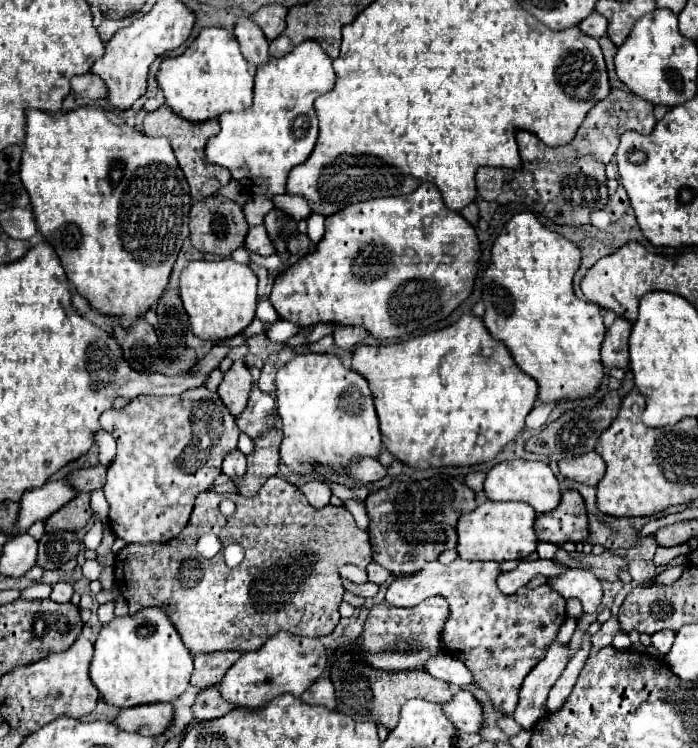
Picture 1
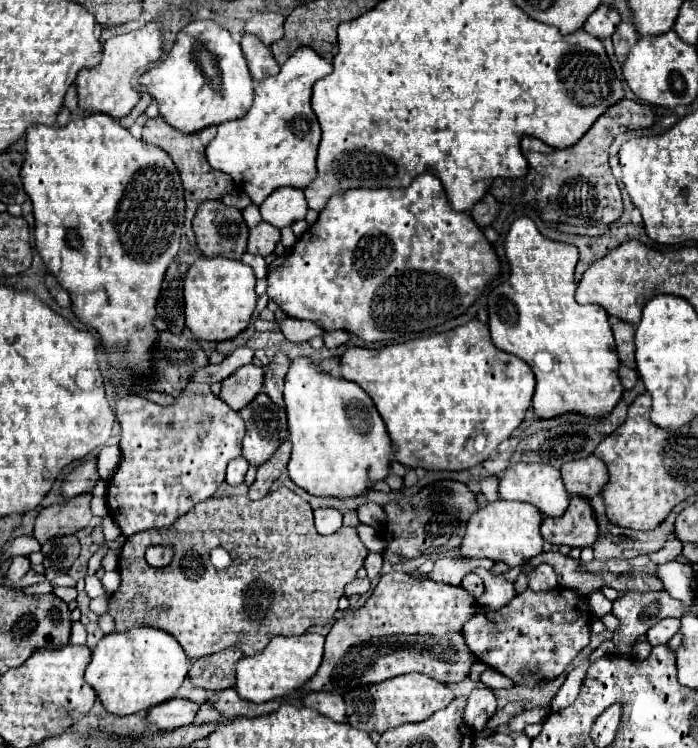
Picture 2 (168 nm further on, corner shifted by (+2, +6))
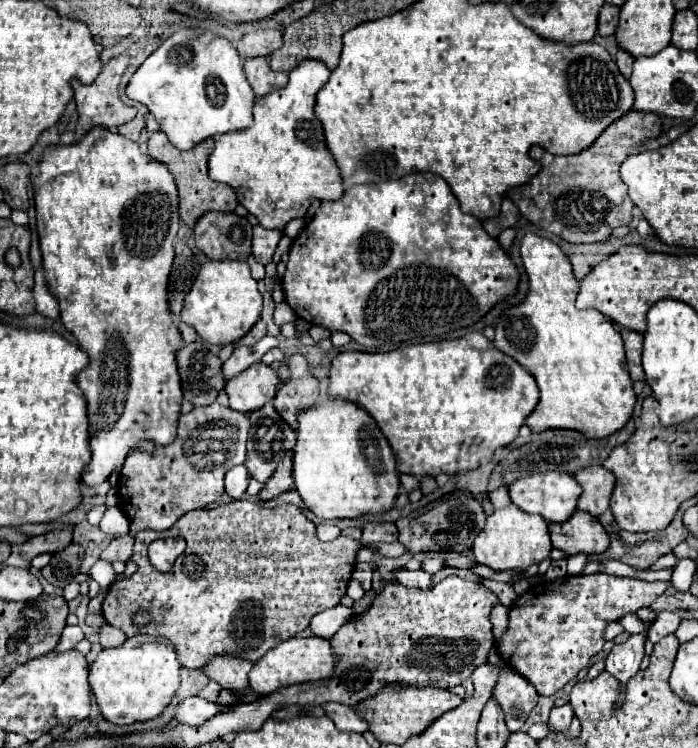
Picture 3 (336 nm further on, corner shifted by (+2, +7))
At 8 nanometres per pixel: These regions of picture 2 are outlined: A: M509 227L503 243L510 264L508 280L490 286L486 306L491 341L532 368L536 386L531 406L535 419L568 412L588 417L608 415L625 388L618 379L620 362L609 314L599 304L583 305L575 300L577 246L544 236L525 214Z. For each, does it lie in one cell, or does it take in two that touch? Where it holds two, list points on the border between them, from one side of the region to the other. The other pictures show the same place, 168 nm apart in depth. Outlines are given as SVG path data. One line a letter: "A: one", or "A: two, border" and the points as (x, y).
A: one

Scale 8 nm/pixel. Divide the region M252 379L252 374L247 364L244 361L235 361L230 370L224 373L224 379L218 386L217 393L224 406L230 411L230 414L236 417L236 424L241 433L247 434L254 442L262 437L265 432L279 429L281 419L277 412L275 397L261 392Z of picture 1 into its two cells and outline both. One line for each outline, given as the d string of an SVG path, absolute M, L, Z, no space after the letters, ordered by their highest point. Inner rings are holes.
M235 361L230 370L224 373L224 379L217 388L222 403L235 417L240 416L248 405L252 389L256 386L252 379L247 364Z
M255 386L245 410L236 417L236 424L241 433L247 434L254 442L265 432L279 429L280 423L281 419L277 412L275 397L261 392Z

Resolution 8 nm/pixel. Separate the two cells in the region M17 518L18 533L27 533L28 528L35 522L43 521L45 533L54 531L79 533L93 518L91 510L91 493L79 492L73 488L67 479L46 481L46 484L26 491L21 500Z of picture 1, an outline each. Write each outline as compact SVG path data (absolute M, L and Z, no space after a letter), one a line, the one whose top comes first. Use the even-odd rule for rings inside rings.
M67 479L46 481L46 484L26 491L17 518L18 533L27 533L35 522L45 521L51 514L66 506L77 495Z
M77 491L77 495L71 502L43 521L45 533L64 531L78 534L92 518L91 493Z

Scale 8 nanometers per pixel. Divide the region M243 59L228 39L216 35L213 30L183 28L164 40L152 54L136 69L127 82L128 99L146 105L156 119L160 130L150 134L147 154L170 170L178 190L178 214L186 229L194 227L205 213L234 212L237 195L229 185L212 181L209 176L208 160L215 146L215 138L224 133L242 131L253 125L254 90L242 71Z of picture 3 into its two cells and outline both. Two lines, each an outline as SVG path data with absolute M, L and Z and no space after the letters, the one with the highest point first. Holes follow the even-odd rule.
M183 28L176 31L171 37L164 40L152 54L136 69L130 80L127 82L126 92L128 99L146 105L146 108L151 113L152 117L156 119L160 126L159 131L163 131L166 137L171 141L172 145L175 145L176 149L180 151L188 151L193 149L196 145L199 145L205 139L217 138L217 136L223 135L224 133L231 133L233 131L242 131L248 129L253 125L253 108L255 104L254 90L249 84L248 78L244 71L242 71L243 59L228 39L216 35L213 30L202 29L202 28Z
M163 131L153 132L149 136L147 143L147 154L170 170L174 177L174 182L178 190L178 214L182 225L186 229L194 227L200 217L205 213L215 212L234 212L238 203L237 195L229 185L212 181L209 176L208 160L212 154L213 146L215 146L215 138L205 139L199 145L188 151L180 151L172 145L171 141L166 137Z

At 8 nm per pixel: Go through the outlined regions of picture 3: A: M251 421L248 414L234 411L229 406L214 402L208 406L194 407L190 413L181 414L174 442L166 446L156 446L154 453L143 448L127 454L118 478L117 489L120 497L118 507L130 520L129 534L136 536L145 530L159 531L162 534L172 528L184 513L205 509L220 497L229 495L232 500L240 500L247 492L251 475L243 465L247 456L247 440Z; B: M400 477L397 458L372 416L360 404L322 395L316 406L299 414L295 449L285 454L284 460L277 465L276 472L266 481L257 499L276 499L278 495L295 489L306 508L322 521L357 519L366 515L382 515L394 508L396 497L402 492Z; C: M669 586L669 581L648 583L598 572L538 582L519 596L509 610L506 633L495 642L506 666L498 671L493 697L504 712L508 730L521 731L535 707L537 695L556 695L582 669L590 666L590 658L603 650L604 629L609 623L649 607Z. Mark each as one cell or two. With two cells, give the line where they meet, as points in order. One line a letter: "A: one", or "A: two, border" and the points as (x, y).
A: two, border (242, 464), (234, 465), (225, 473), (225, 491)
B: two, border (293, 452), (292, 477), (295, 488)
C: two, border (506, 666), (514, 668), (523, 676), (534, 687), (536, 695)

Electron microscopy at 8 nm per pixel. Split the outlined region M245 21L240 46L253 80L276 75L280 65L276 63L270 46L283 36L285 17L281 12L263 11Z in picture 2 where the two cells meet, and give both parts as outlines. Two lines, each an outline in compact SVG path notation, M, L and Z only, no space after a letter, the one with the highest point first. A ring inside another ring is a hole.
M263 11L245 21L244 32L256 35L265 46L270 47L284 34L285 17L281 12Z
M244 32L240 38L241 50L247 60L247 66L254 81L274 76L280 70L271 48L265 46L256 35Z

